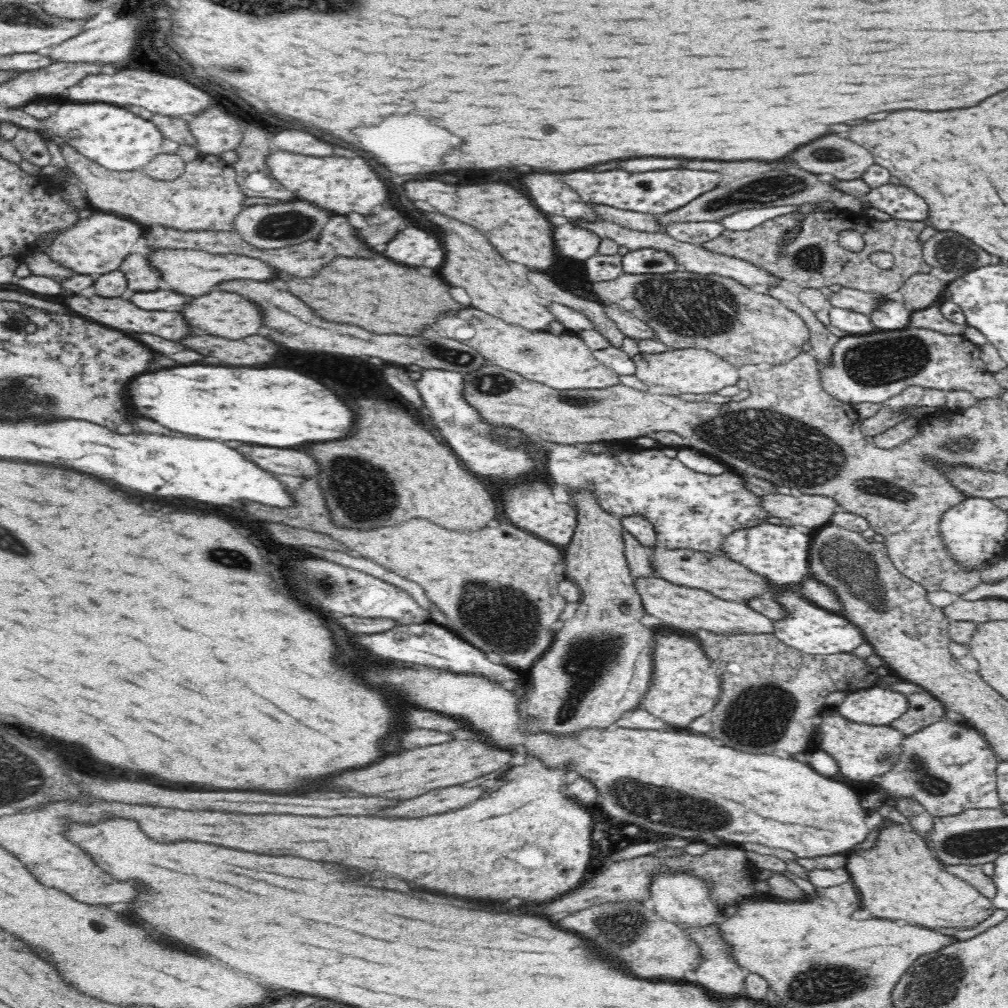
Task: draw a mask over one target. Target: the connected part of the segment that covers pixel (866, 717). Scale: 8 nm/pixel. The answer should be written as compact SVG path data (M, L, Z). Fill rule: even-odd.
M878 685L847 692L844 700L832 706L842 718L867 725L889 725L908 708L905 695Z

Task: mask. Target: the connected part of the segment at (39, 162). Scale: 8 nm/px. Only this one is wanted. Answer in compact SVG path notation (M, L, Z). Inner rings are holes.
M20 127L12 140L22 158L42 168L51 165L51 152L47 140L36 131Z

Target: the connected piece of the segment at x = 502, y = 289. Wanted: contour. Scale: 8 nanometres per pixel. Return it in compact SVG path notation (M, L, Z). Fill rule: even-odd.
M426 212L424 216L440 230L440 240L446 250L446 260L435 273L442 274L442 278L452 286L462 286L470 296L470 306L530 331L548 331L548 324L558 321L532 290L524 292L526 288L522 280L516 278L510 264L494 250L484 234L436 212Z

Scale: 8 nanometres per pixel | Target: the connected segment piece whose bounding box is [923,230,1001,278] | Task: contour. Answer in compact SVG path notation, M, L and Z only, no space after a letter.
M951 230L938 231L923 244L923 259L932 268L941 268L962 277L969 270L1001 263L998 256L984 252L968 238Z

